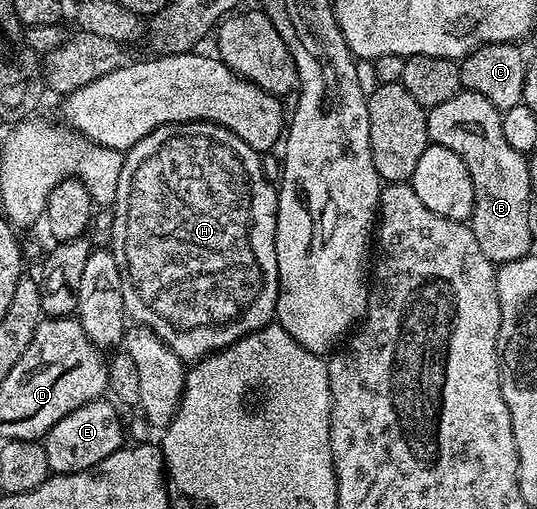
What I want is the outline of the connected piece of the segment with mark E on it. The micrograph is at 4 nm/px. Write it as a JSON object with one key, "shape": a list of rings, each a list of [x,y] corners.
{"shape":[[[110,398],[94,399],[61,417],[57,425],[47,430],[42,440],[45,457],[49,457],[49,469],[56,475],[81,473],[93,465],[105,461],[109,453],[119,450],[125,443],[125,423],[119,420],[120,408]]]}

